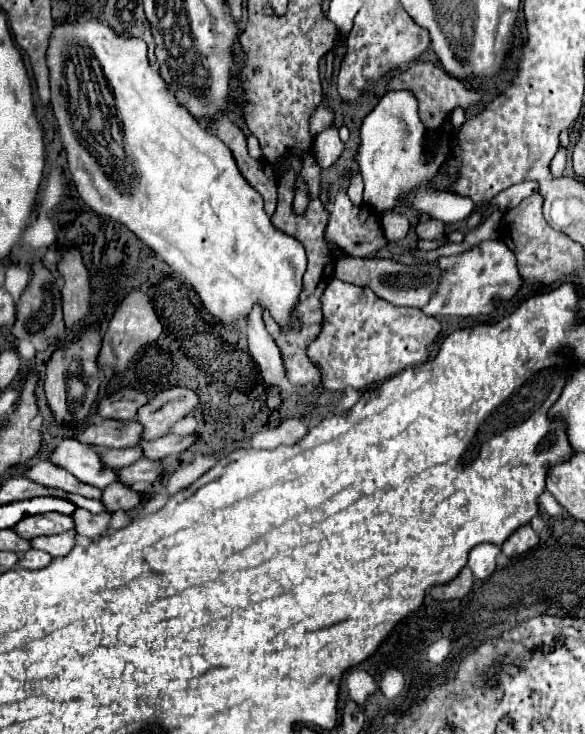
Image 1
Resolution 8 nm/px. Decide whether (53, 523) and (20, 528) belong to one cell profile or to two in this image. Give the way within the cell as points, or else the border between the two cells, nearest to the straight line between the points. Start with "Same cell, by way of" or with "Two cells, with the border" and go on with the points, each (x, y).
Same cell, by way of (30, 530)

